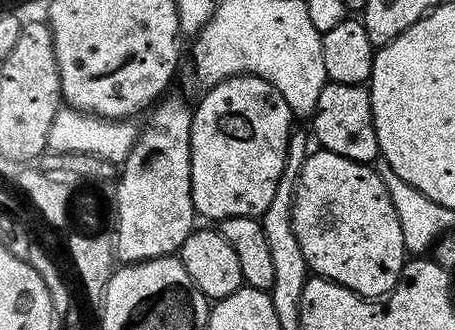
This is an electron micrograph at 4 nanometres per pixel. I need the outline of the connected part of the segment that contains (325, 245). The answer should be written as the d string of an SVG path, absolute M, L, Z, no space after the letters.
M324 149L310 150L308 157L303 161L303 169L299 173L293 189L293 228L295 229L295 241L299 241L299 249L303 249L303 257L314 276L329 279L333 283L351 289L356 295L377 301L388 295L399 281L401 270L405 268L407 262L407 252L403 245L403 229L399 225L399 213L395 213L395 205L391 205L391 193L387 193L387 185L383 175L377 171L372 171L373 169L368 163L339 157L339 153L331 153Z

